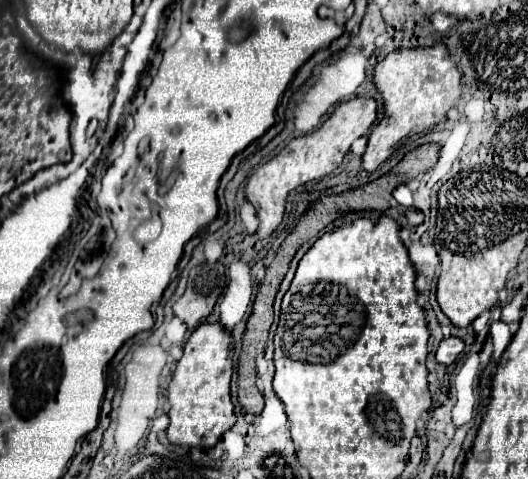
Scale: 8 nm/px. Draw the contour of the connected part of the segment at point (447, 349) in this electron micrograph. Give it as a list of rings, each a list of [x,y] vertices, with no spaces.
[[[448,337],[440,343],[440,347],[436,351],[436,361],[442,365],[452,365],[460,357],[464,347],[466,347],[466,343],[460,337]]]

